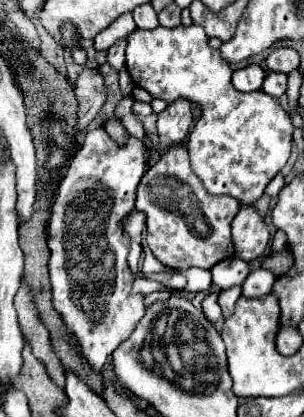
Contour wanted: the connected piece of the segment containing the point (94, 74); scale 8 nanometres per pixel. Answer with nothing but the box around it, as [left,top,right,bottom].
[75,69,107,135]

